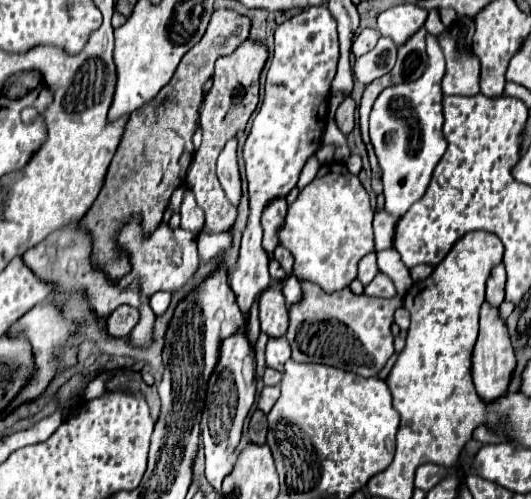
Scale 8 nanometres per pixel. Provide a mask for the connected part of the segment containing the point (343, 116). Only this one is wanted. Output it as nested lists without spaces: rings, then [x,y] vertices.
[[[345,98],[337,108],[335,120],[337,120],[337,126],[343,134],[349,134],[355,126],[355,108],[357,108],[357,104],[353,98]]]

